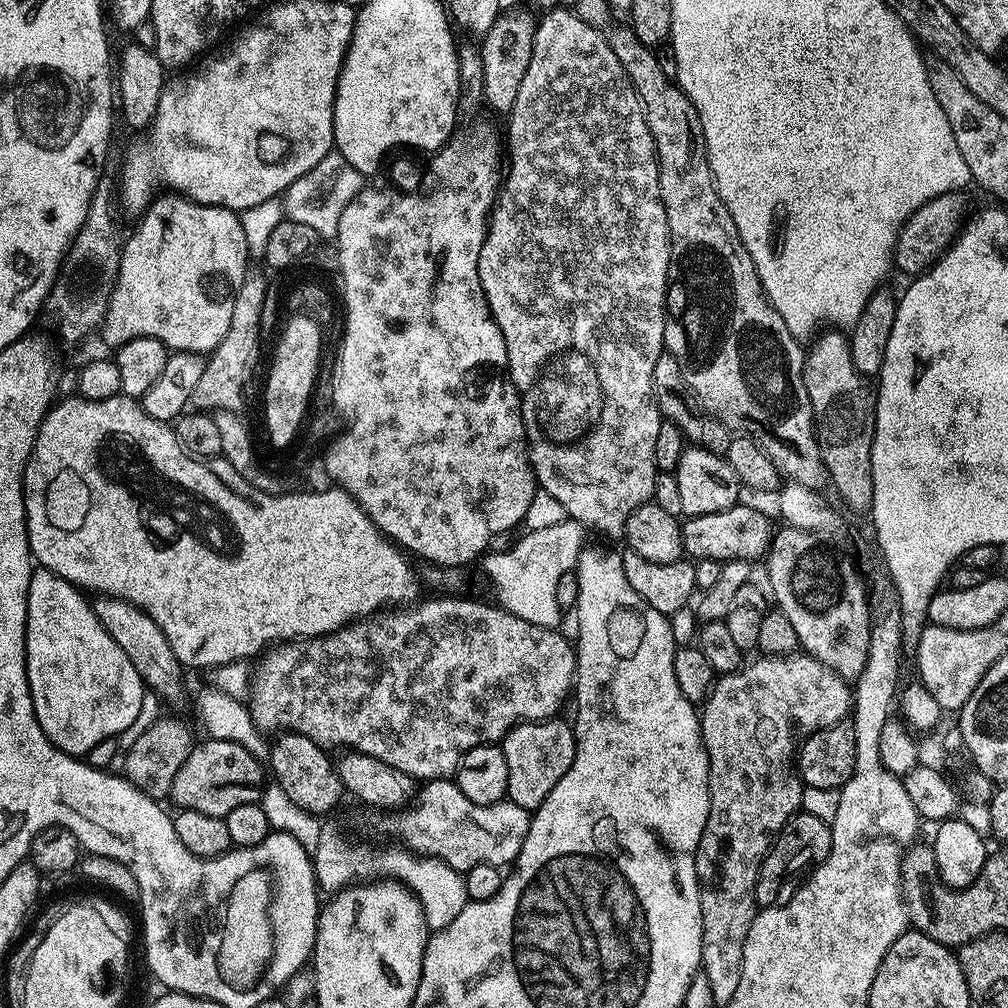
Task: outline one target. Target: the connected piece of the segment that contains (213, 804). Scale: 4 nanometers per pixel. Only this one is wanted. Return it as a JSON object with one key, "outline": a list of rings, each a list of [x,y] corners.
{"outline":[[[211,738],[205,739],[205,741],[205,744],[197,743],[193,747],[192,753],[186,758],[186,762],[182,764],[182,770],[178,770],[178,774],[174,778],[171,799],[173,801],[177,800],[181,809],[198,810],[202,814],[210,814],[221,818],[226,814],[230,814],[230,810],[234,810],[234,806],[257,803],[266,791],[266,783],[264,784],[266,768],[262,761],[254,754],[250,754],[250,750],[246,750],[234,742]]]}

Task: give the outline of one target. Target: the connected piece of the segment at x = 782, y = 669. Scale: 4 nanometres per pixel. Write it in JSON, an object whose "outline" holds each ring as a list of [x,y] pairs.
{"outline":[[[793,654],[791,656],[761,655],[759,659],[754,661],[753,664],[745,663],[734,672],[723,673],[713,683],[711,692],[708,693],[698,712],[700,717],[700,737],[708,755],[708,821],[696,851],[696,879],[700,882],[700,905],[702,906],[702,958],[700,963],[706,978],[710,978],[710,990],[714,994],[714,1002],[717,1006],[728,1005],[730,998],[734,998],[734,990],[738,990],[738,978],[742,978],[742,970],[740,969],[742,966],[742,946],[746,946],[746,934],[750,931],[750,922],[756,917],[758,911],[754,886],[758,878],[760,862],[763,860],[764,855],[767,854],[768,849],[771,848],[773,840],[786,826],[789,818],[795,816],[802,808],[802,804],[800,804],[802,781],[794,771],[794,757],[797,755],[798,745],[818,729],[829,728],[841,723],[849,715],[854,699],[854,692],[849,681],[843,680],[834,670],[826,667],[822,662],[818,662],[812,656],[807,654]]]}

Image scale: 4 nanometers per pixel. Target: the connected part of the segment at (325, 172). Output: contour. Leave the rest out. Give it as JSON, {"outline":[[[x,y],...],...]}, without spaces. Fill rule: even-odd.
{"outline":[[[334,150],[288,187],[282,198],[285,217],[292,221],[302,220],[306,222],[306,226],[318,228],[317,237],[321,239],[335,239],[342,211],[363,186],[364,177],[361,173]]]}

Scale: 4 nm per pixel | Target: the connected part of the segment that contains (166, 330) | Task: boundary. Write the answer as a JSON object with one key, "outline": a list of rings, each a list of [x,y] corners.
{"outline":[[[157,195],[143,209],[141,216],[144,217],[133,230],[132,237],[129,235],[124,241],[118,278],[98,332],[109,344],[109,349],[115,350],[139,336],[149,336],[160,340],[172,352],[211,354],[222,338],[226,338],[226,330],[230,330],[234,298],[250,262],[240,217],[231,208],[216,208],[213,204],[198,204],[186,196],[171,195]]]}

